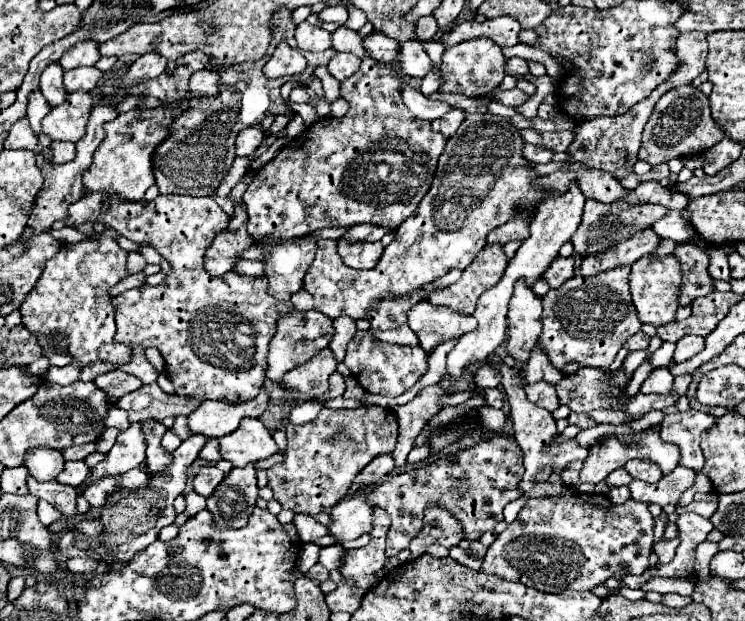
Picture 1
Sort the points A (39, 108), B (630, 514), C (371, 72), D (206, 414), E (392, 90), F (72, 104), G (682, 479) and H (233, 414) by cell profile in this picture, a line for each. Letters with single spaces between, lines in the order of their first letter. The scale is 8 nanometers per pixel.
A
B
C E
D H
F
G

